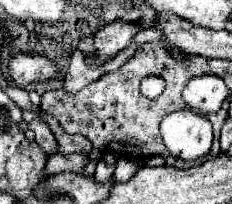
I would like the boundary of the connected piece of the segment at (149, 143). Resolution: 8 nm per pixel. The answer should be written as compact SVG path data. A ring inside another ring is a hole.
M148 42L142 44L136 50L136 54L126 60L124 66L104 74L100 80L86 86L74 98L68 96L62 88L42 94L40 110L56 116L64 132L86 136L94 148L114 152L116 156L128 156L134 160L144 160L148 156L164 156L168 160L168 166L176 166L176 158L172 158L170 152L166 150L158 126L166 114L182 110L186 106L182 104L180 90L188 82L188 78L190 78L190 60L178 62L170 56L168 48L162 42ZM152 66L172 66L172 80L166 82L164 94L158 96L156 100L144 98L138 90L142 78L152 72Z

